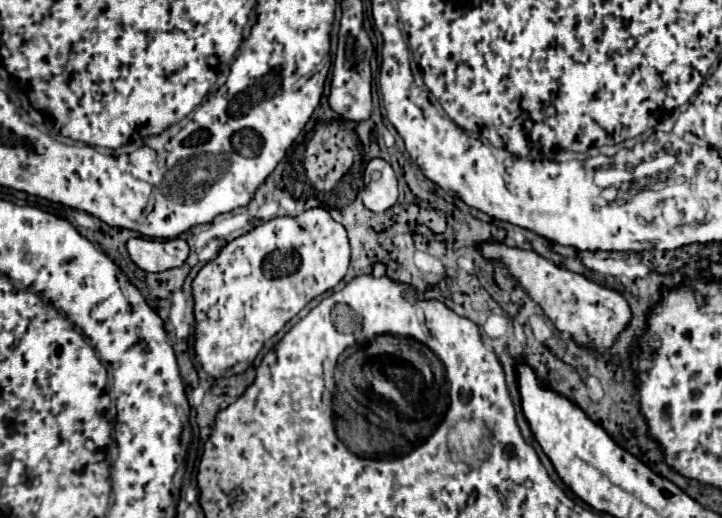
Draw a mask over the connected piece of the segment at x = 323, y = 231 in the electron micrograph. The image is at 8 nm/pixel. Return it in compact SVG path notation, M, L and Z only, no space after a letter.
M312 208L312 210L306 210L294 218L274 218L274 220L268 220L260 226L256 226L252 232L232 240L230 244L226 244L218 258L214 258L212 262L208 262L200 272L198 276L194 278L192 282L192 296L194 296L194 314L196 314L196 344L194 344L194 350L196 350L196 358L202 362L202 368L214 376L214 378L222 378L222 376L236 376L236 374L242 374L252 362L254 358L260 354L262 350L262 344L266 344L272 336L276 336L284 326L286 322L290 322L312 298L336 288L342 278L346 276L348 272L348 264L350 264L350 244L348 244L348 236L346 236L346 230L342 224L338 224L324 208Z

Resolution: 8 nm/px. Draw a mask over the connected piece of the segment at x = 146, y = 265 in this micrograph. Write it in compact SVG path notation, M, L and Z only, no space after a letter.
M130 238L128 254L132 262L146 272L164 272L182 266L188 258L188 244L180 238L174 240L150 240Z

